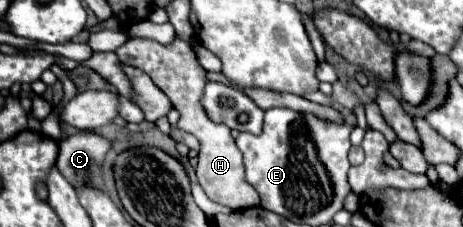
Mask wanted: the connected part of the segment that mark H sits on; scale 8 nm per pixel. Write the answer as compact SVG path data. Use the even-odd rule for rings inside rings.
M130 38L124 46L116 50L116 56L122 64L130 64L134 68L144 70L152 78L152 82L170 98L172 106L180 112L180 120L176 128L190 132L198 138L200 154L198 154L196 176L206 196L212 202L218 202L232 210L246 210L258 206L258 194L254 192L254 188L250 188L250 184L246 184L246 180L242 180L244 176L242 154L238 152L234 138L230 136L230 128L226 128L224 124L210 122L206 112L202 112L200 98L202 98L202 88L206 86L206 70L198 64L190 44L178 38L168 46L162 46L154 40Z

